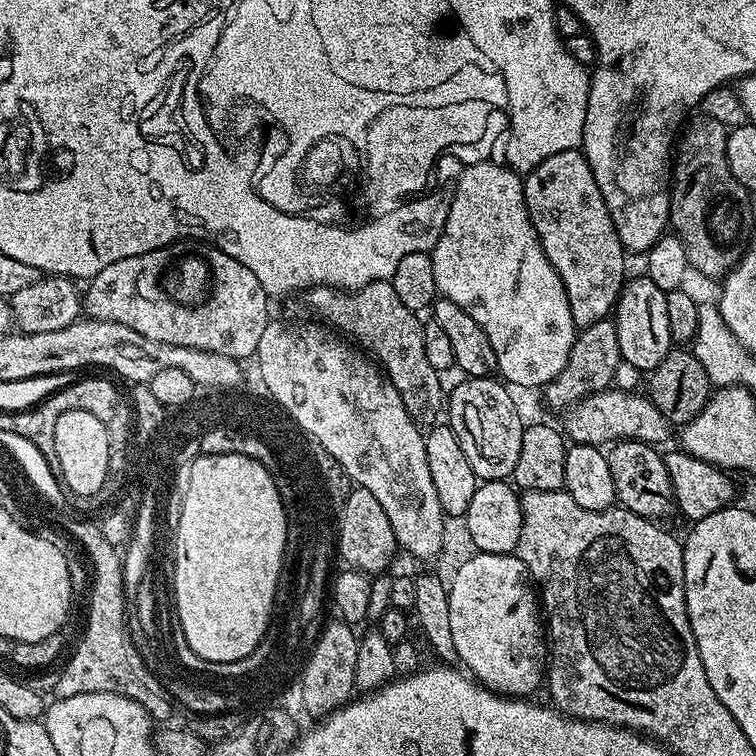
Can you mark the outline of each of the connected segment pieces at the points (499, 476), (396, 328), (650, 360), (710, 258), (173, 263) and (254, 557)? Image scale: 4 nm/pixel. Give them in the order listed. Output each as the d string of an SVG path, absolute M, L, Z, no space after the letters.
M474 376L461 381L449 396L447 393L446 423L454 430L454 438L458 438L458 446L462 446L462 454L466 454L466 462L470 462L477 481L507 481L514 466L518 466L526 420L520 417L507 383L492 376Z
M375 280L361 288L345 290L342 288L309 288L303 293L303 303L310 308L316 304L329 319L336 321L348 331L360 336L360 340L368 344L373 352L387 364L396 387L404 396L403 402L411 409L412 419L417 422L437 419L436 411L442 408L442 392L440 396L441 373L430 366L423 348L424 324L417 313L412 312L394 294L391 280Z
M640 274L637 280L629 279L620 290L616 299L614 319L618 334L618 350L620 359L625 365L637 368L641 374L653 372L666 358L668 352L673 351L674 341L670 334L670 317L666 314L667 292L658 290L654 282L648 280L647 275Z
M709 116L697 117L687 121L674 152L670 228L682 246L686 246L686 258L693 273L723 278L744 255L750 235L748 227L752 224L753 197L730 174L726 158L729 129Z
M187 239L106 266L106 270L87 281L82 296L82 312L94 320L130 326L130 330L138 330L142 338L154 338L154 342L226 354L244 362L247 356L248 359L255 357L262 330L266 330L270 319L268 303L268 293L262 290L258 278L254 278L242 262L230 258L230 254L218 250L214 244Z
M222 454L221 456L200 455L195 458L190 468L190 480L186 496L182 501L181 517L178 518L175 539L175 568L171 591L174 593L176 619L180 622L180 634L192 651L192 656L200 656L210 663L230 663L232 656L244 656L252 644L263 639L270 628L276 603L276 583L278 582L278 565L280 554L285 551L287 518L283 510L282 498L274 486L274 478L256 460L238 454Z

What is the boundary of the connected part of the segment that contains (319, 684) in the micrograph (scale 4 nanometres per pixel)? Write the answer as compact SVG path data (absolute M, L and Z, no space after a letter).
M332 618L332 621L325 623L319 629L319 635L316 637L314 645L307 653L308 661L304 664L304 677L300 680L300 700L304 703L304 708L315 718L323 718L332 712L337 712L339 708L344 707L353 699L355 684L355 663L358 657L360 641L353 625L345 624L339 618Z

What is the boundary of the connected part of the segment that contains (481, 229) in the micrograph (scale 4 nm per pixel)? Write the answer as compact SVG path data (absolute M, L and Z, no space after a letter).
M492 163L469 164L461 171L464 173L456 184L456 193L451 193L448 202L446 226L430 253L434 282L443 299L462 306L462 310L486 330L490 346L494 346L496 372L509 385L540 390L562 374L562 366L566 366L570 358L578 329L570 314L562 278L558 278L554 266L550 266L550 258L546 258L530 222L521 173L513 172L503 163Z

